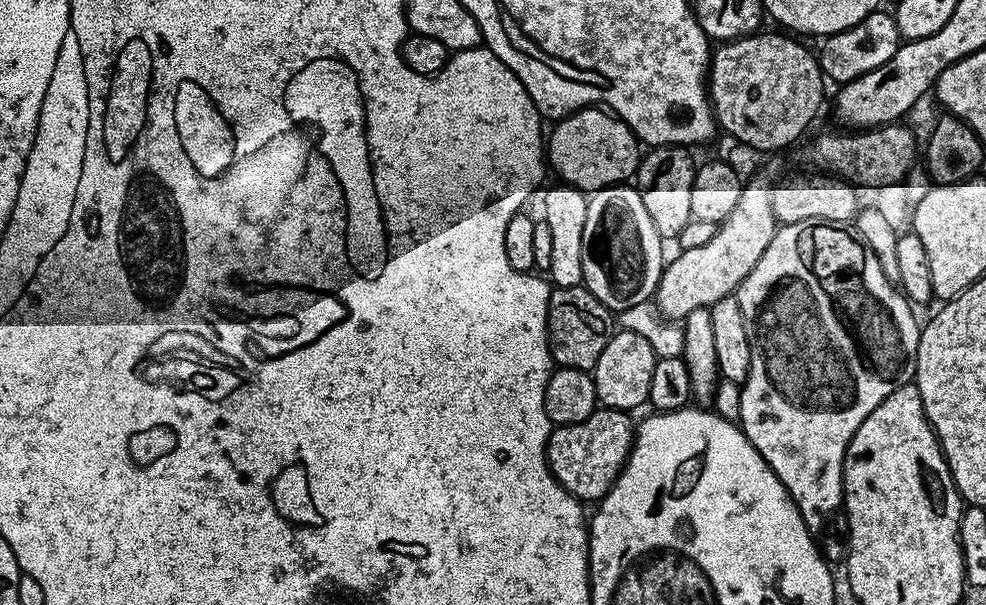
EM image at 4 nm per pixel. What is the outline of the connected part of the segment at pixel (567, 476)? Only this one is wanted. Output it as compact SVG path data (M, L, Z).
M601 407L580 423L555 427L548 437L547 462L551 472L577 500L599 502L616 483L635 440L634 420L632 424L629 416L623 409Z

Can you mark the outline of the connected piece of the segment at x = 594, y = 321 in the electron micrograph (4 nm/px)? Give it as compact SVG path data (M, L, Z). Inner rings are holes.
M553 287L548 303L548 349L553 365L591 372L614 334L614 313L589 288Z

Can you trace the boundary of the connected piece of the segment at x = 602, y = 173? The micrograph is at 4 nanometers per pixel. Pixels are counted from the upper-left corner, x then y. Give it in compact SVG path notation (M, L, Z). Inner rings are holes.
M596 106L582 108L563 117L553 128L556 129L552 137L549 135L546 140L546 160L563 183L591 194L600 188L623 185L627 176L635 177L642 159L641 145L623 120L611 111Z

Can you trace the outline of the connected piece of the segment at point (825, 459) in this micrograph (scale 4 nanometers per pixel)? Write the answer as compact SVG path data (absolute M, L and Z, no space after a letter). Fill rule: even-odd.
M811 220L810 222L794 222L793 224L785 224L777 227L774 238L770 242L770 246L766 246L766 250L762 254L762 258L758 258L758 266L754 266L754 270L750 270L750 274L746 274L746 278L741 282L740 287L736 289L735 296L738 298L738 306L742 306L742 318L746 318L746 338L750 338L750 350L752 351L752 361L750 362L750 374L746 378L746 382L740 389L740 418L738 427L747 440L752 443L762 454L762 458L774 470L774 474L778 474L778 478L782 482L782 486L786 486L786 490L790 494L790 498L798 506L798 510L802 514L802 518L806 522L809 530L823 529L827 524L828 518L836 512L841 511L842 505L846 499L844 494L844 459L848 453L850 442L854 438L854 434L858 430L858 426L862 426L862 422L866 422L866 418L871 412L879 406L879 404L890 394L894 394L894 390L901 388L903 384L913 383L916 374L916 351L918 350L918 342L920 341L921 325L916 324L916 316L913 305L907 296L899 291L897 285L890 283L886 274L882 272L879 266L878 258L875 257L874 250L870 250L867 244L856 235L851 227L843 224L832 224L828 220Z

